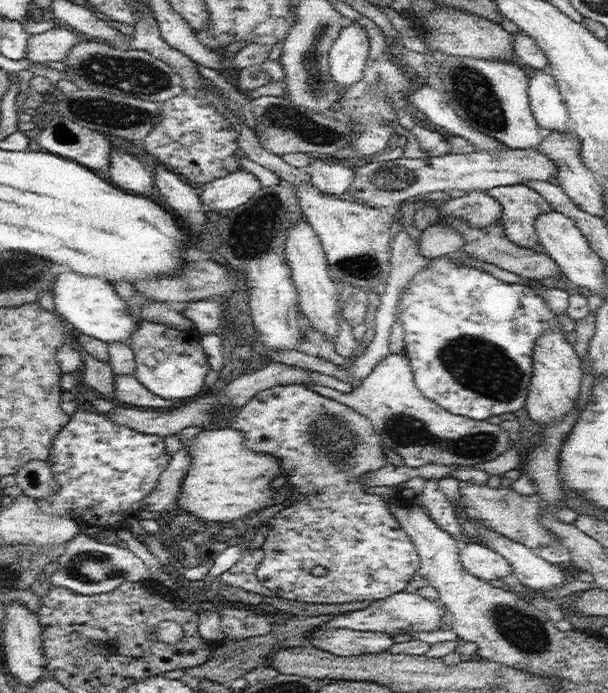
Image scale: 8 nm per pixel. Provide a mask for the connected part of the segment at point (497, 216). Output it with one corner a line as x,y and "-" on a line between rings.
469,190
466,195
446,201
441,217
464,217
470,227
484,229
501,221
502,205
486,190

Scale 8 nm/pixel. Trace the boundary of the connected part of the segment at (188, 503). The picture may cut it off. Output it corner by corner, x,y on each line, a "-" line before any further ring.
234,426
205,430
194,437
192,444
187,446
191,452
192,466
181,484
176,501
178,509
191,512
204,522
229,522
237,518
247,520
270,506
276,495
270,484
281,474
281,462
274,455
245,447
243,438
243,432

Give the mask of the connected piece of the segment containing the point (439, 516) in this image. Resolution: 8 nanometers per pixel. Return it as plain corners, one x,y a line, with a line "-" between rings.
426,479
422,495
416,500
443,531
449,532
454,538
459,539
465,532
455,515
456,507
448,502
444,492
439,489
439,480

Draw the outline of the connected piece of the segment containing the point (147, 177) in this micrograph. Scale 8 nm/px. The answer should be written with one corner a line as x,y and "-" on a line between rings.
118,149
111,150
109,159
109,173
116,186
134,194
156,194
153,173
145,164

